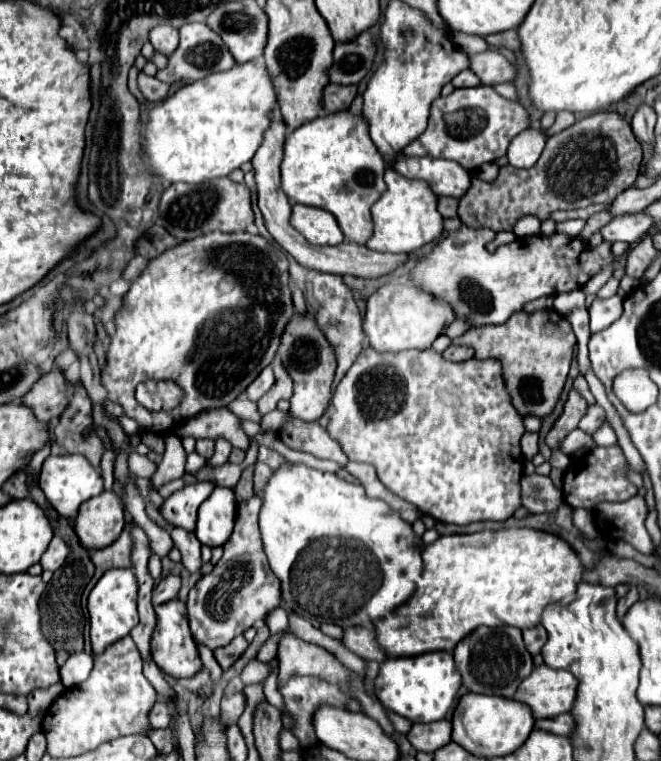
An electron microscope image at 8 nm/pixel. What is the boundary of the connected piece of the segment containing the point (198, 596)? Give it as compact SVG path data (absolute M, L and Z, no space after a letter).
M259 497L239 503L235 531L223 545L223 557L213 571L203 575L189 591L187 611L191 633L195 641L205 643L211 649L227 645L235 635L241 635L257 621L263 621L267 613L281 605L281 583L269 569L257 525L261 505L263 501Z

